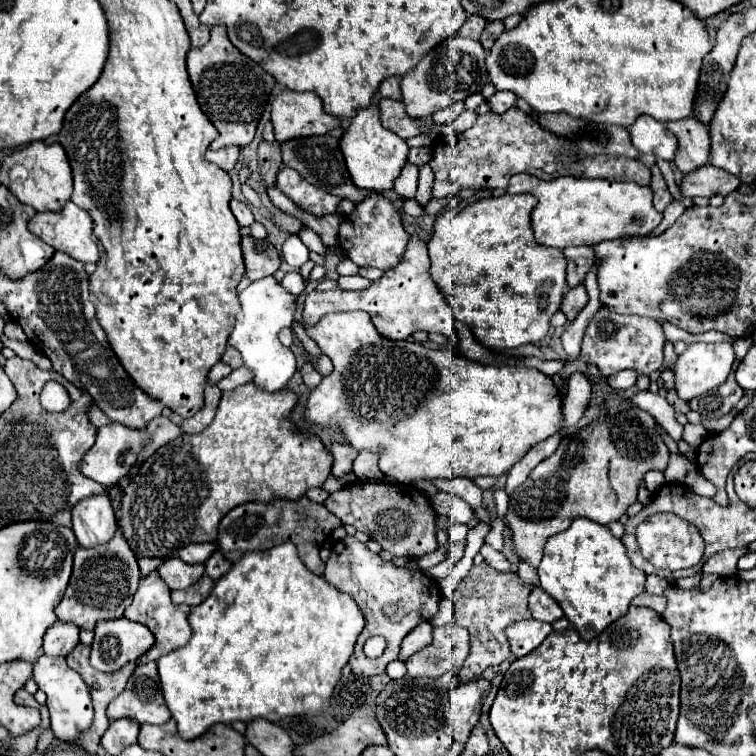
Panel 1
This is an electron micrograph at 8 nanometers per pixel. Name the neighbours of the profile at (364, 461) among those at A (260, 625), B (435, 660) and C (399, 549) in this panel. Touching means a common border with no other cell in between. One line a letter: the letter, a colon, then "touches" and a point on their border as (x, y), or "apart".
A: apart
B: apart
C: touches (372, 481)

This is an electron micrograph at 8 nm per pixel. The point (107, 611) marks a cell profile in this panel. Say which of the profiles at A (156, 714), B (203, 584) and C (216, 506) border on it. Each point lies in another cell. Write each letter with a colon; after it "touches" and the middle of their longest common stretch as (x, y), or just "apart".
A: apart
B: apart
C: touches (131, 550)

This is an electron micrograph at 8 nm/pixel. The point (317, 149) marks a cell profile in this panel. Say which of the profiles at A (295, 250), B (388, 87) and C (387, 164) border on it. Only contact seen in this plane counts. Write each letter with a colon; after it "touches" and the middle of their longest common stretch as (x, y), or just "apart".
A: apart
B: apart
C: touches (346, 165)

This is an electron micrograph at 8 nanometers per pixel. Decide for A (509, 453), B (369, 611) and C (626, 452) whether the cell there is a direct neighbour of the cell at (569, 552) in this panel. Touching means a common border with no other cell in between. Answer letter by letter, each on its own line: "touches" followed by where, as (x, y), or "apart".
A: apart
B: apart
C: touches (566, 529)

